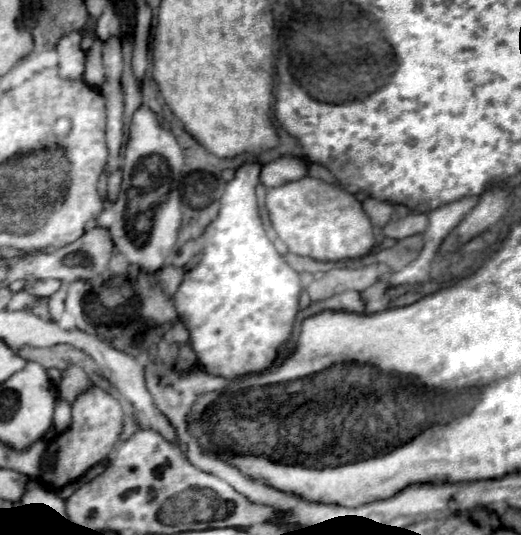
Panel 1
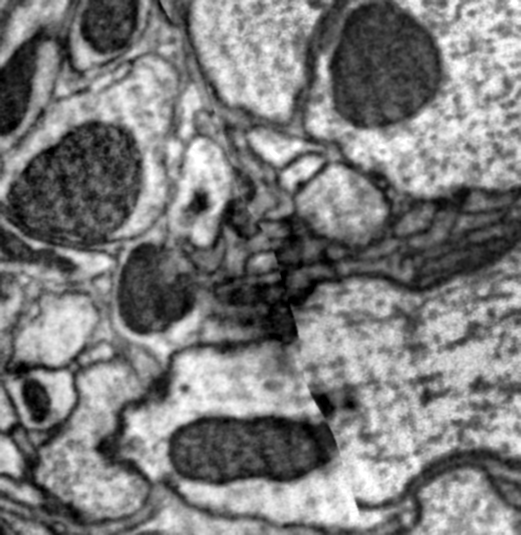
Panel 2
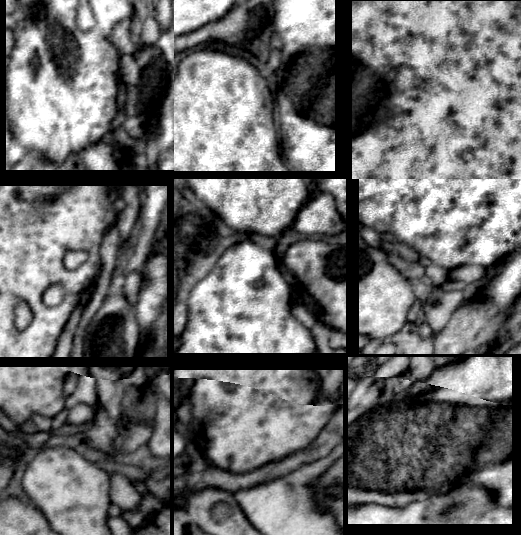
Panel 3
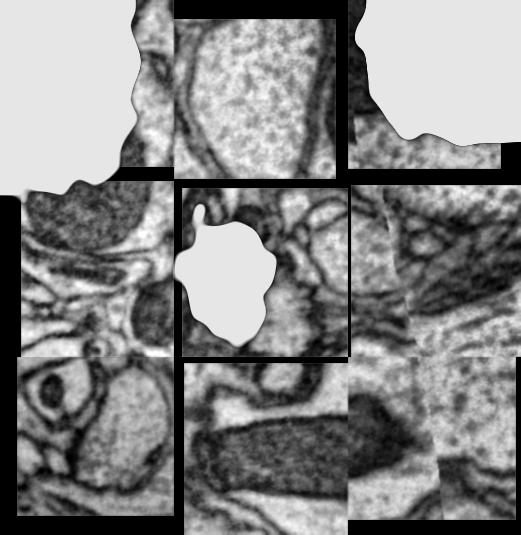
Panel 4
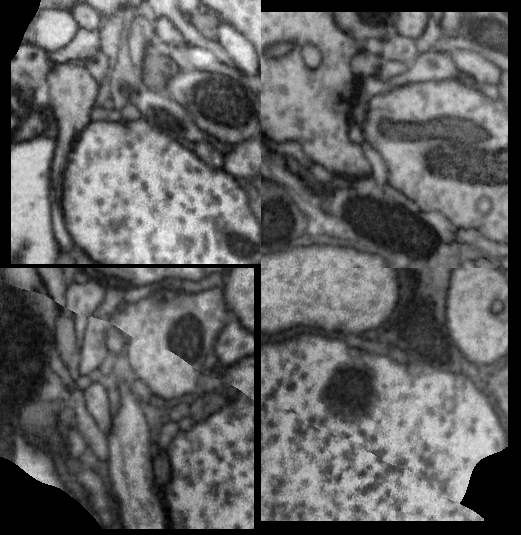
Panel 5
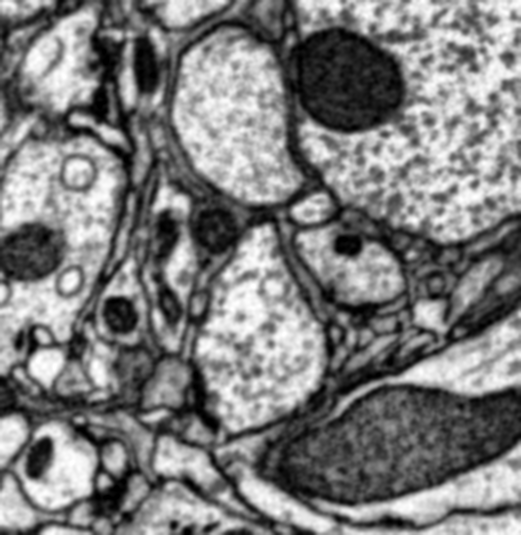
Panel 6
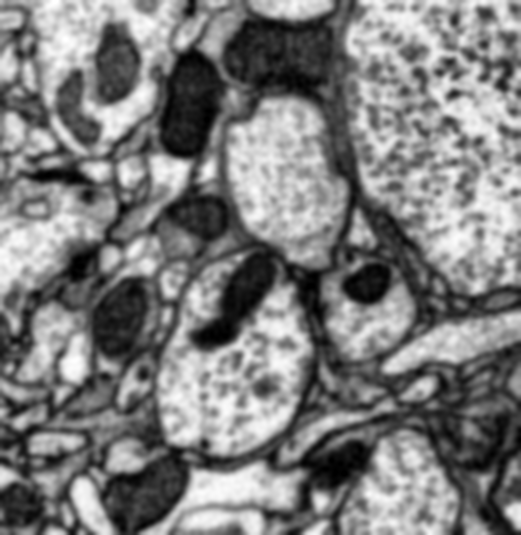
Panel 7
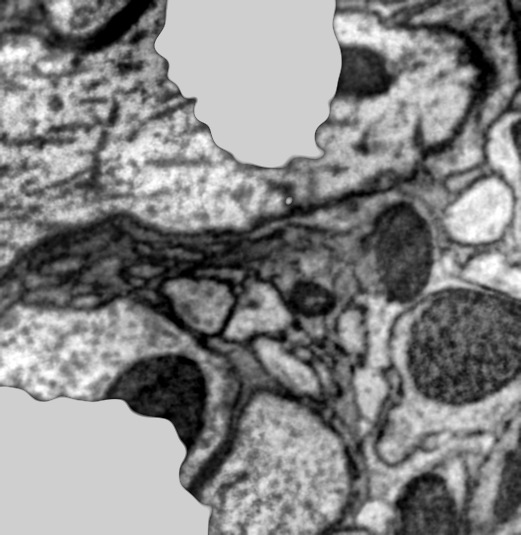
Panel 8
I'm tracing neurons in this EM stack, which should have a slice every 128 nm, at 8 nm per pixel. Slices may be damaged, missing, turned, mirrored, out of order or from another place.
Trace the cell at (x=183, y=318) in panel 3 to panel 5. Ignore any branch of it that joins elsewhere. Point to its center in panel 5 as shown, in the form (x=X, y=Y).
(x=209, y=154)

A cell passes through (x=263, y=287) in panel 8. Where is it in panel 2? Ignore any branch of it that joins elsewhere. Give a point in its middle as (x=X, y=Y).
(x=306, y=168)

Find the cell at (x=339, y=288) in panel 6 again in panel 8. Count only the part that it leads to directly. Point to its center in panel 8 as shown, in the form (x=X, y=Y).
(x=204, y=304)

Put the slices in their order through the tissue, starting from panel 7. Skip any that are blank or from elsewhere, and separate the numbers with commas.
7, 5, 3, 6, 1, 4, 2, 8

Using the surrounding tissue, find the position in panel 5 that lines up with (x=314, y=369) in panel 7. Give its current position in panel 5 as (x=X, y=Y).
(x=105, y=279)

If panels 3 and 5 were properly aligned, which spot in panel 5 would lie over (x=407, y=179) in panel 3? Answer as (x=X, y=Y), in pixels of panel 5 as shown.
(x=269, y=422)

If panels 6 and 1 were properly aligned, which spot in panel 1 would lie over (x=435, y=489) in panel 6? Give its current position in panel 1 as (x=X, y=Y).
(x=406, y=455)

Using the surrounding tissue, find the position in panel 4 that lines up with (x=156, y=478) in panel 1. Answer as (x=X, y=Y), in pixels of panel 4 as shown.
(x=192, y=507)

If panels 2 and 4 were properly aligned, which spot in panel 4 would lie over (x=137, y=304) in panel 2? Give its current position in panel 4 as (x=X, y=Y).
(x=150, y=308)

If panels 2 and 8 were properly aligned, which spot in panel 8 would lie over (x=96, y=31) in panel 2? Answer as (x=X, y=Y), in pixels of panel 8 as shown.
(x=450, y=493)

